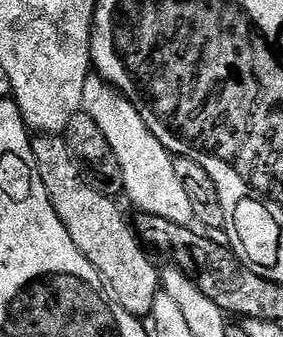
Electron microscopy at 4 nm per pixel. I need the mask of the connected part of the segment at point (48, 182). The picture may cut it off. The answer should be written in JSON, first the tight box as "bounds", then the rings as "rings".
{"bounds":[32,133,159,319],"rings":[[[42,133],[32,138],[32,145],[39,179],[43,181],[43,187],[47,189],[47,195],[63,227],[67,229],[67,235],[93,264],[104,288],[113,292],[112,300],[128,316],[141,319],[144,313],[152,314],[159,296],[159,271],[147,257],[149,255],[138,241],[130,222],[129,225],[125,222],[124,215],[114,204],[114,198],[105,196],[85,177],[81,178],[77,170],[78,162],[64,136]]]}

